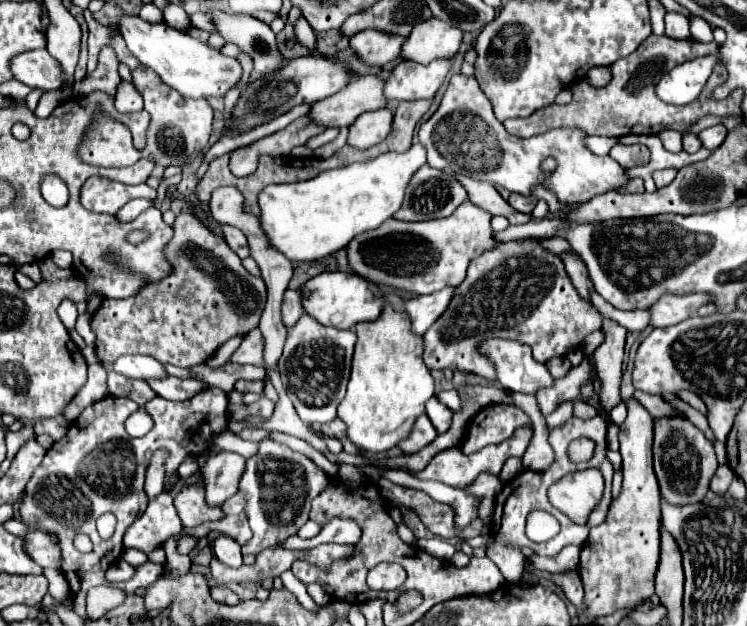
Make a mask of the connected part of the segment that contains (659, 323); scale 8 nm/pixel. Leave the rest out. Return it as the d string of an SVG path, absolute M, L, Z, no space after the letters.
M686 294L686 296L660 296L650 308L650 326L654 328L666 328L666 326L674 326L682 320L686 320L688 316L696 314L696 310L706 304L712 302L710 296L706 294Z

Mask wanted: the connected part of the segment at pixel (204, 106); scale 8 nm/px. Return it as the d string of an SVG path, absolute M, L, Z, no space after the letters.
M138 68L132 72L134 86L144 98L144 110L150 114L150 126L148 126L148 146L144 156L150 158L154 164L162 164L166 160L166 166L178 162L192 162L196 154L202 152L202 148L208 146L210 132L212 132L212 108L206 100L190 100L180 96L176 90L162 84L156 72L150 68Z

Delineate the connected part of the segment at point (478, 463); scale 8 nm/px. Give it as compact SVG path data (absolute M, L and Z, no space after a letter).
M522 428L522 430L518 430L510 440L506 440L506 442L502 442L502 444L496 444L496 446L486 446L486 448L482 448L480 452L468 454L468 456L462 454L458 448L448 448L448 450L436 454L436 456L430 460L430 464L428 464L422 472L418 472L418 474L414 474L414 476L418 476L420 480L438 480L438 482L448 484L448 486L452 486L452 488L468 488L468 486L474 484L476 478L478 478L480 474L484 474L484 472L486 472L486 474L492 474L492 476L498 476L498 472L502 470L502 464L504 464L510 456L522 456L524 450L526 450L526 446L528 446L528 442L530 442L530 436L532 436L532 428Z

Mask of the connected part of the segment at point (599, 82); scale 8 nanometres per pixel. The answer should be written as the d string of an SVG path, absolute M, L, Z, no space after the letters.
M592 68L592 70L586 74L586 82L588 82L590 86L596 86L596 88L606 86L606 84L610 82L610 78L612 78L610 68Z

